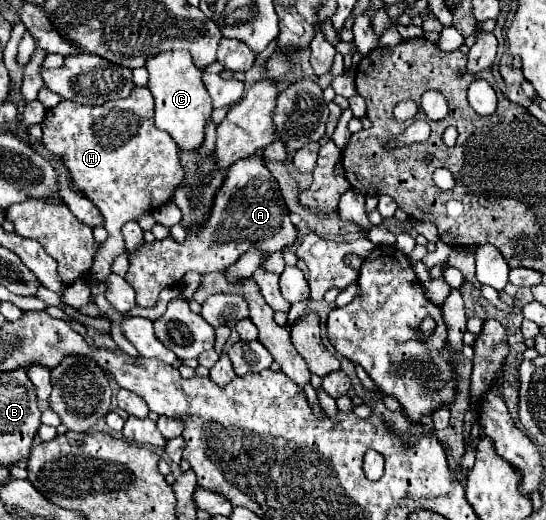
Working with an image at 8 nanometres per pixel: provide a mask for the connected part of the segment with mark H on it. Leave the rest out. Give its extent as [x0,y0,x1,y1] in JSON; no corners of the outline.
[42,87,184,281]

